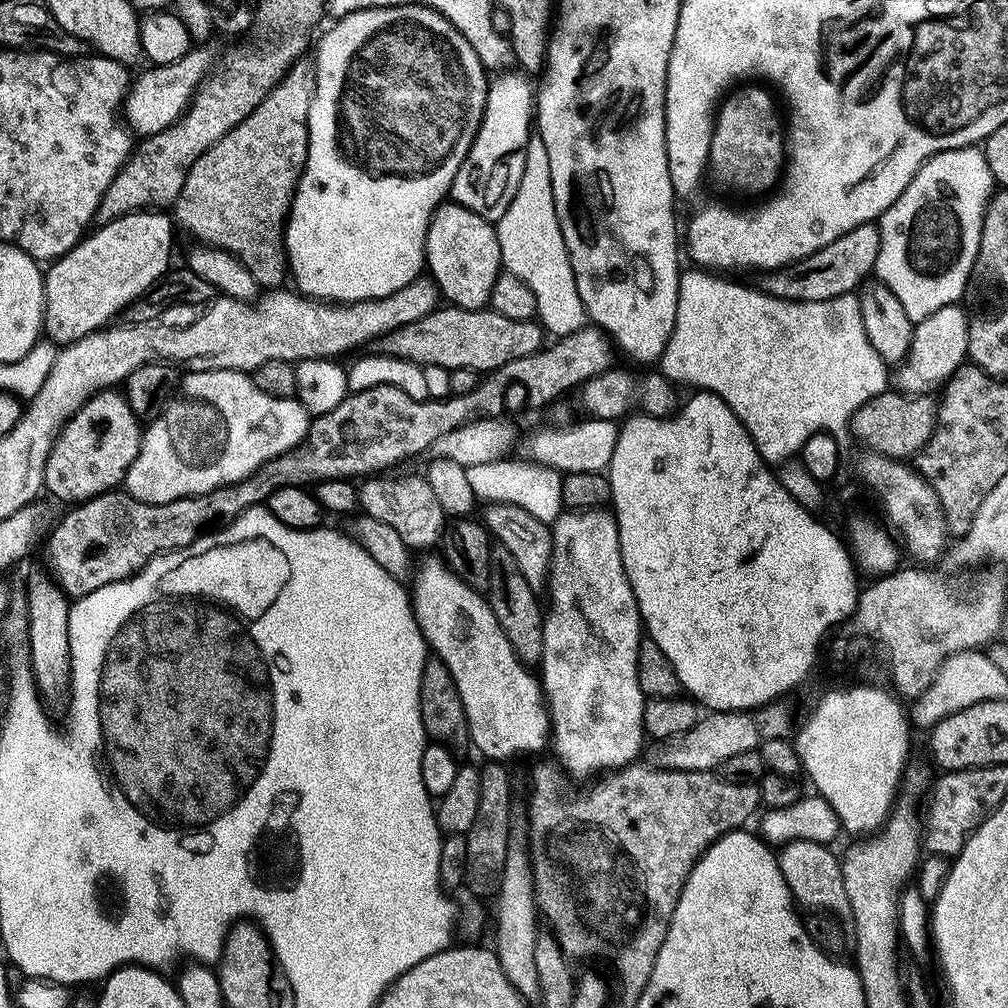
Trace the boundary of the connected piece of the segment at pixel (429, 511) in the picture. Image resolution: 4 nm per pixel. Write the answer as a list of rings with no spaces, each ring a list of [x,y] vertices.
[[[418,474],[400,476],[397,480],[380,479],[384,478],[368,478],[359,485],[360,508],[363,515],[380,519],[391,529],[398,530],[402,542],[407,544],[409,549],[430,547],[439,538],[446,522],[446,515],[425,477]]]

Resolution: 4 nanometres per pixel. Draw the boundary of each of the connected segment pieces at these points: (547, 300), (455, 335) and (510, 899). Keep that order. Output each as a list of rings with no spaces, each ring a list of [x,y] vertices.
[[[539,138],[529,139],[522,178],[524,180],[518,182],[514,202],[510,202],[506,214],[502,214],[502,218],[494,224],[500,243],[500,262],[507,272],[522,278],[522,282],[534,290],[539,323],[547,331],[549,328],[553,337],[559,338],[585,327],[586,313],[584,304],[578,298],[572,263],[562,238],[560,220],[556,216],[550,182],[550,158]]]
[[[440,306],[426,314],[426,318],[418,318],[418,322],[410,322],[379,336],[374,341],[374,348],[379,355],[402,358],[421,366],[442,366],[449,370],[465,368],[468,372],[487,374],[511,360],[539,352],[542,347],[540,332],[539,323],[506,318],[491,310]]]
[[[513,835],[508,841],[508,853],[504,863],[504,874],[500,878],[496,896],[496,944],[494,951],[500,959],[502,970],[518,994],[532,1002],[540,995],[538,969],[534,966],[534,946],[538,935],[536,920],[536,894],[532,886],[532,857],[523,835]]]

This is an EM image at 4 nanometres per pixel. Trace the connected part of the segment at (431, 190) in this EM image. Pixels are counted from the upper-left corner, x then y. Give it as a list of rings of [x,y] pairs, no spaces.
[[[426,6],[363,8],[357,12],[349,13],[348,16],[343,16],[340,19],[337,19],[333,24],[333,28],[321,38],[320,49],[317,50],[316,57],[314,57],[314,63],[316,65],[316,93],[312,99],[310,114],[308,115],[308,165],[304,167],[304,173],[300,176],[300,184],[296,188],[296,196],[292,199],[292,210],[288,214],[288,222],[284,230],[284,250],[288,254],[288,268],[290,269],[291,279],[292,276],[296,279],[297,286],[295,285],[295,287],[299,289],[303,295],[309,298],[315,298],[321,302],[353,304],[359,300],[377,300],[378,298],[386,298],[390,294],[402,290],[402,286],[406,286],[411,282],[411,280],[415,280],[421,275],[422,269],[426,264],[424,259],[424,243],[428,237],[428,227],[430,226],[432,216],[436,213],[437,208],[439,208],[441,204],[445,203],[446,197],[451,193],[454,178],[458,174],[458,170],[462,166],[462,162],[466,158],[470,146],[476,140],[476,135],[478,134],[480,123],[484,117],[484,111],[486,110],[486,98],[488,97],[490,76],[487,76],[489,73],[486,71],[486,65],[483,59],[470,46],[470,42],[466,42],[466,38],[462,33],[457,30],[441,12],[435,12],[433,8],[427,8]]]

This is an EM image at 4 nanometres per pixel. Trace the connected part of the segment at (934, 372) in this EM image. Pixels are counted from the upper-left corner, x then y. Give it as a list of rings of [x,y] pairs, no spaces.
[[[954,303],[942,307],[915,323],[911,348],[897,369],[897,378],[896,375],[894,378],[899,391],[905,395],[931,395],[935,393],[934,390],[939,391],[960,365],[965,363],[969,346],[969,313],[961,306]]]

